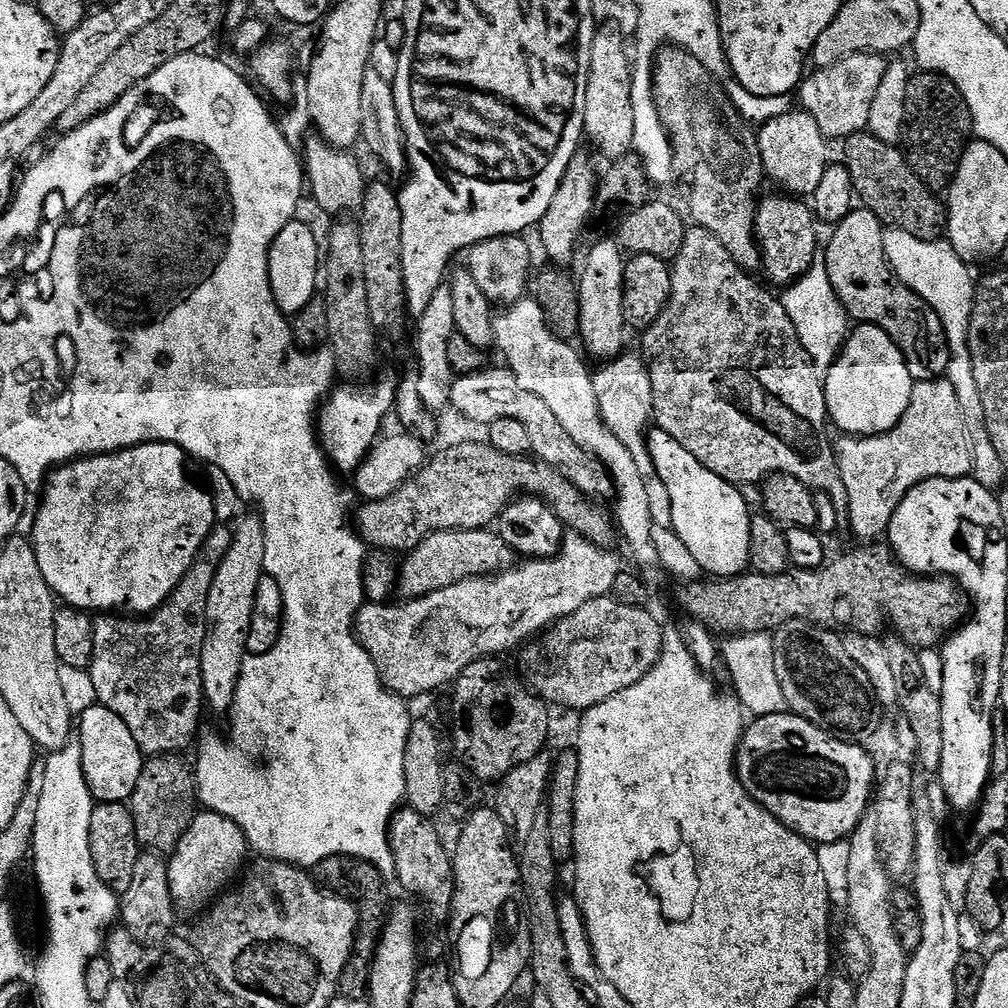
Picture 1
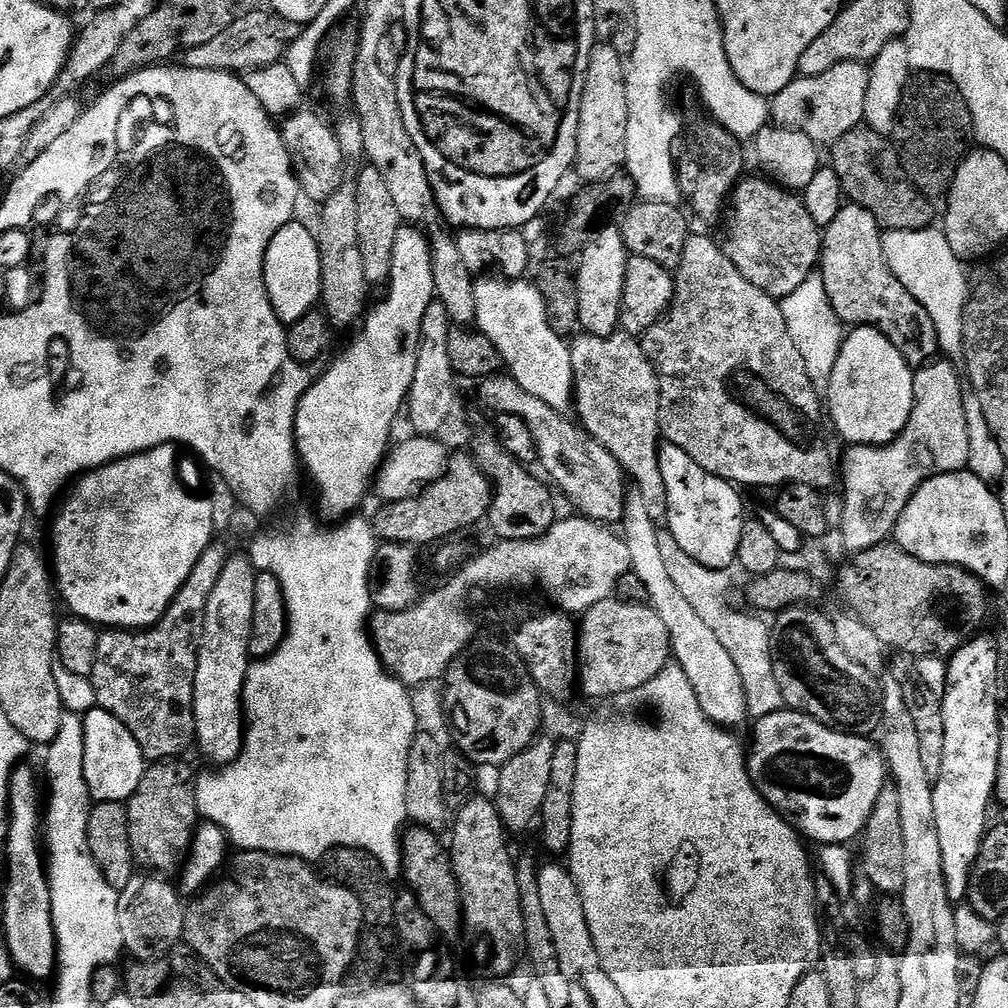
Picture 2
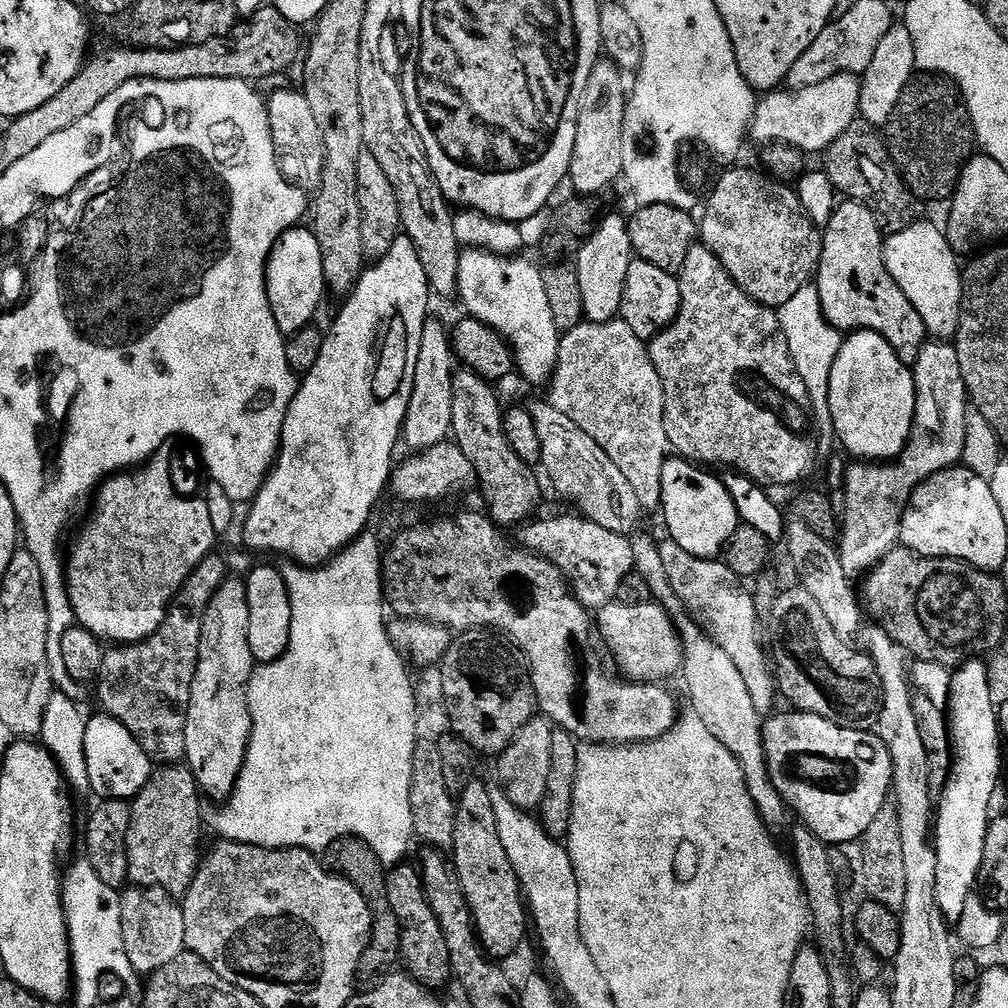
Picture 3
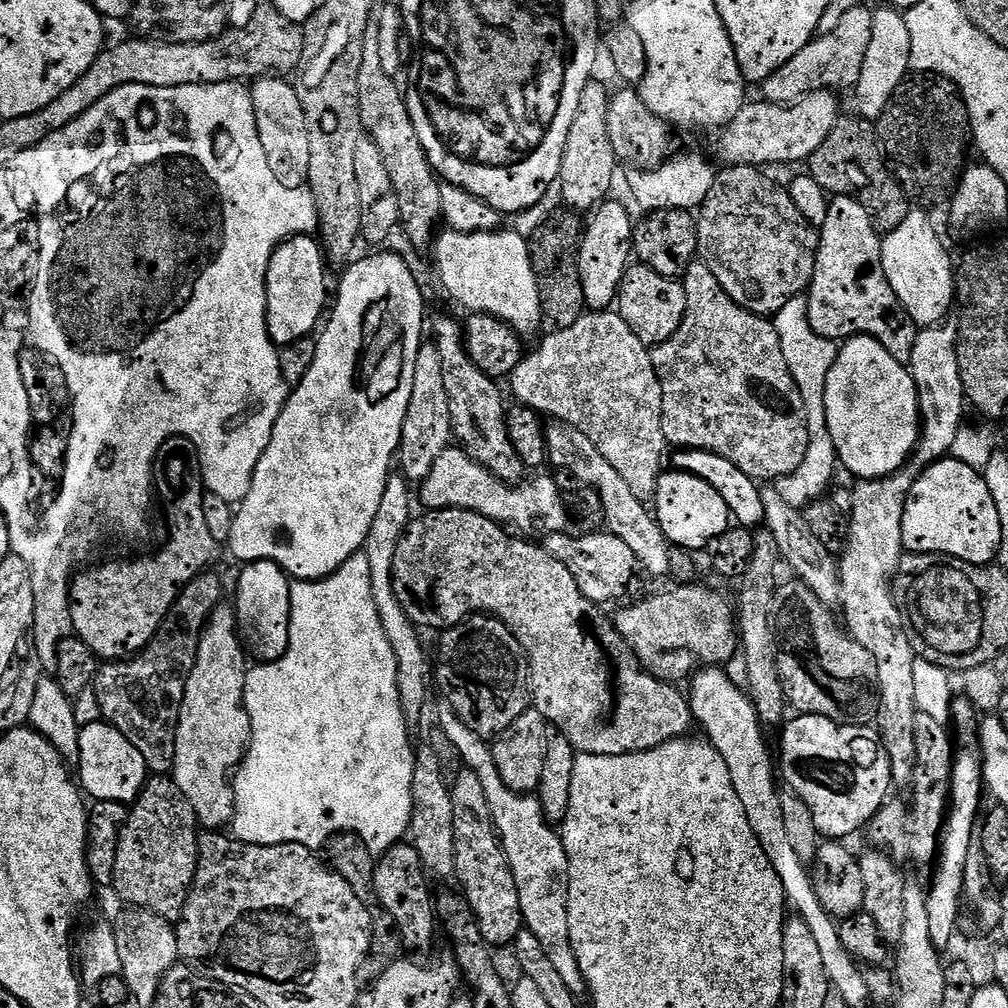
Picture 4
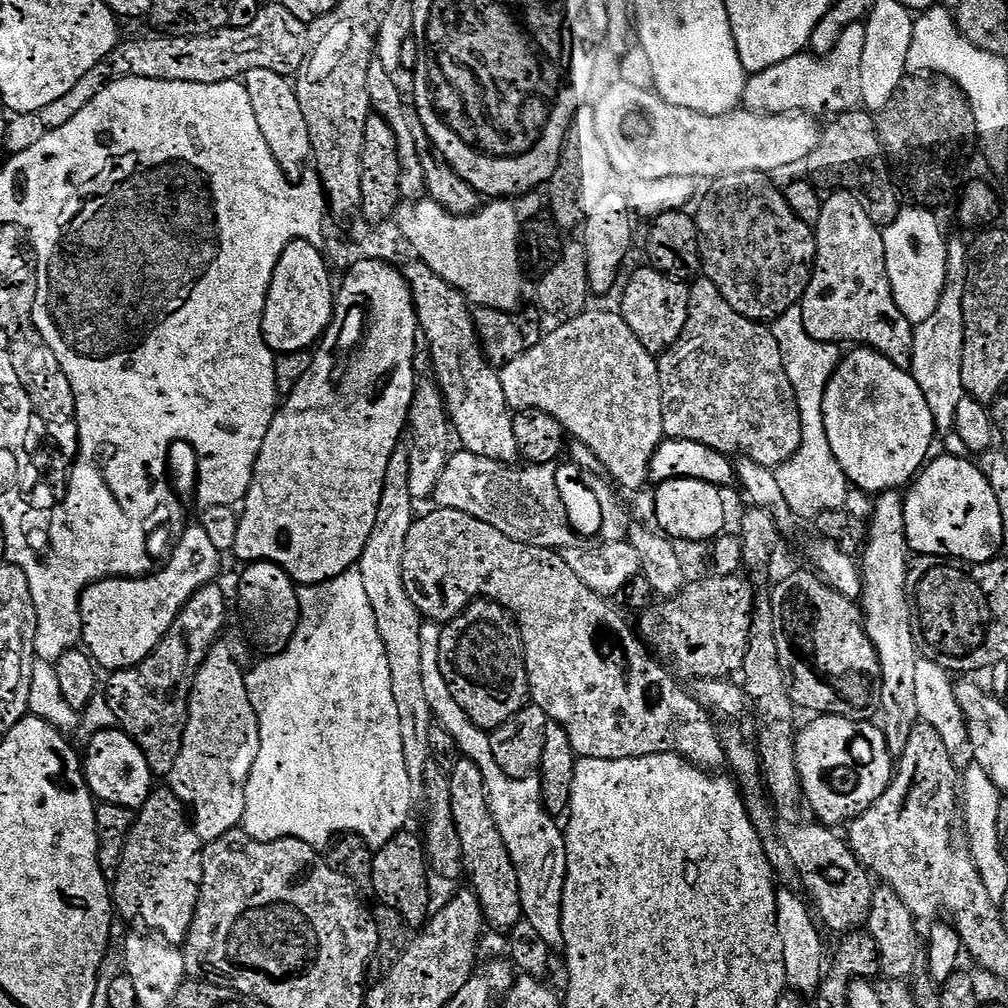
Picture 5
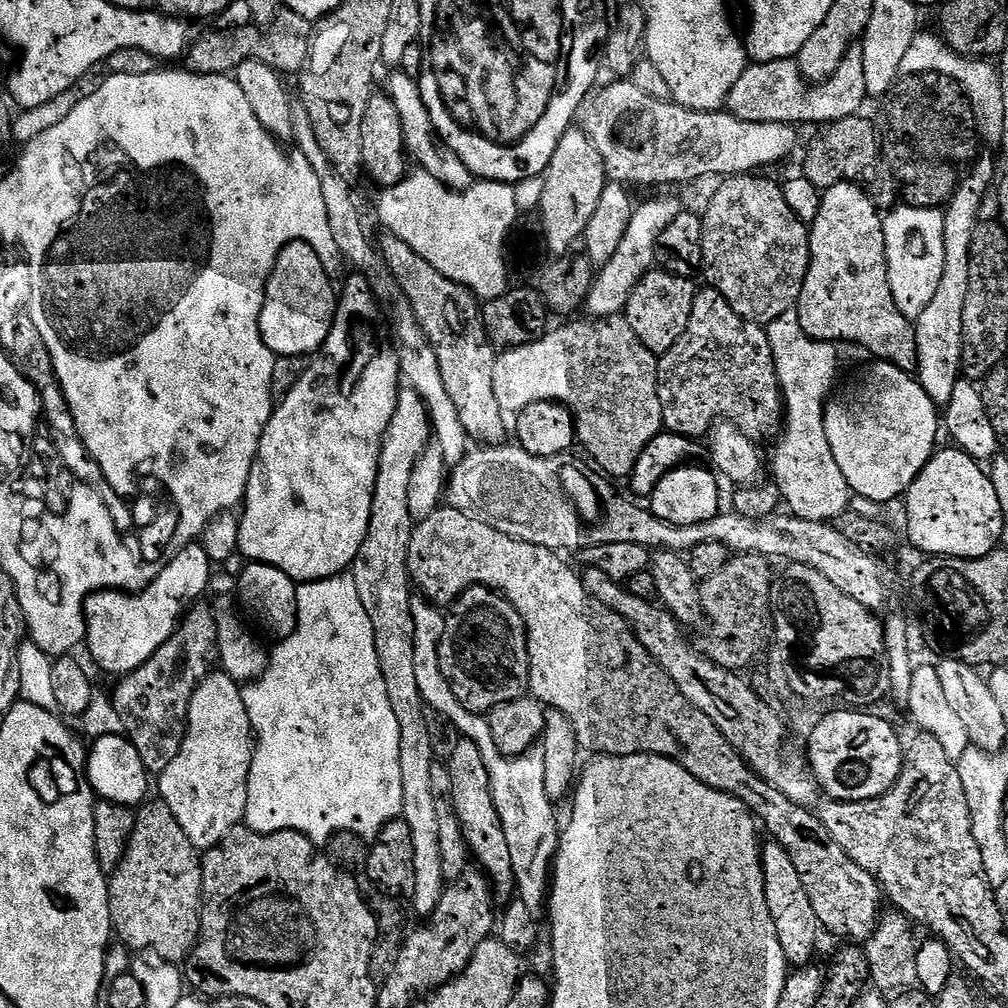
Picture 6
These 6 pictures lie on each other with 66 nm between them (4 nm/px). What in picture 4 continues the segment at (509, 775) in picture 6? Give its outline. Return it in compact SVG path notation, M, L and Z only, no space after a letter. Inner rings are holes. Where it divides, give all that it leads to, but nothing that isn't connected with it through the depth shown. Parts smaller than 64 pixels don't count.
M455 713L446 714L438 720L439 729L442 728L462 756L464 766L478 774L482 788L486 790L500 845L504 847L516 879L526 928L541 939L569 990L575 994L583 993L586 988L584 972L572 948L571 926L568 924L568 855L561 833L546 819L535 795L520 795L503 782L489 741L470 730Z

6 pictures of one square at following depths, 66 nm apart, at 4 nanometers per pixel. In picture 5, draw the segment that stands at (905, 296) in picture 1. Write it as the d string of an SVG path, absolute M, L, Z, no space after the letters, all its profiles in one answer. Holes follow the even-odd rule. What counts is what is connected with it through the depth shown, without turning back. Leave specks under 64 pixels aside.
M836 190L832 197L823 201L820 219L814 225L816 233L816 270L812 273L812 281L804 299L799 305L804 314L806 330L816 340L825 342L841 342L853 340L856 346L867 346L876 349L893 360L900 368L911 369L912 337L914 325L898 310L894 302L892 287L886 274L886 250L884 249L884 233L879 224L872 221L868 206L861 197L847 190Z

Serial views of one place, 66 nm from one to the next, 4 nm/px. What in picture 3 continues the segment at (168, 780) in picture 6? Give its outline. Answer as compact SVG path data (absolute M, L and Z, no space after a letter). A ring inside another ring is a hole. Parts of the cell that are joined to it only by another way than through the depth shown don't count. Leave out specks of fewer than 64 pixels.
M229 578L222 582L222 586L218 586L218 594L214 594L214 598L210 598L210 606L206 606L206 618L202 622L202 638L200 639L200 649L198 650L198 666L194 674L194 682L190 690L190 706L188 707L188 717L186 718L186 750L184 751L184 760L186 767L194 774L196 784L200 788L201 793L205 797L208 796L212 802L224 802L232 795L232 791L236 789L236 779L240 776L240 771L244 765L244 759L248 753L248 743L252 737L252 715L250 714L250 706L248 705L248 683L252 677L252 669L254 661L250 654L250 602L248 601L248 591L244 585L244 580L238 578Z

